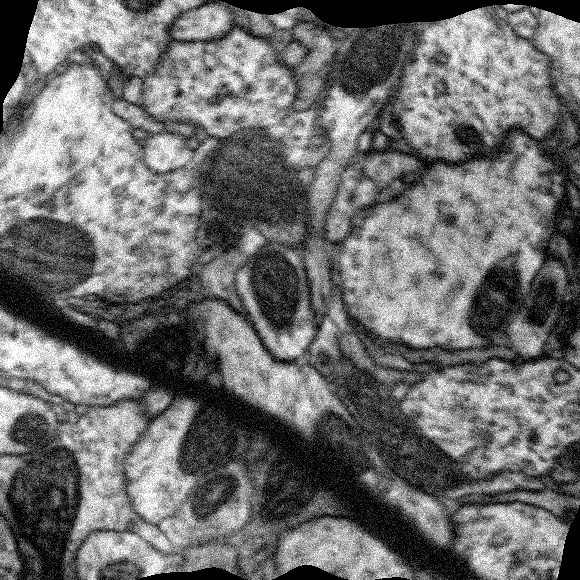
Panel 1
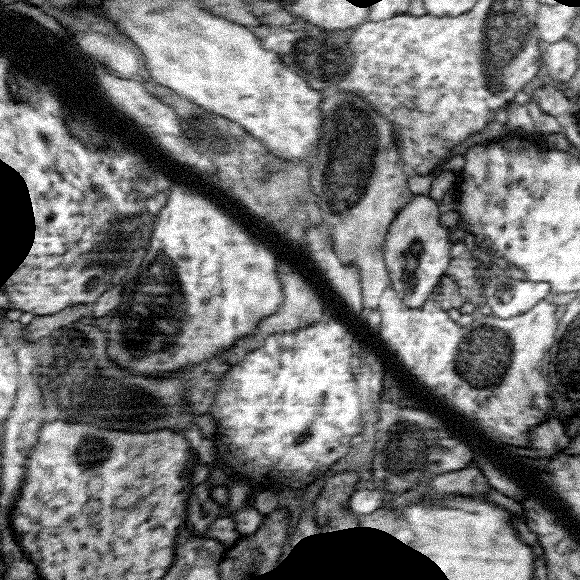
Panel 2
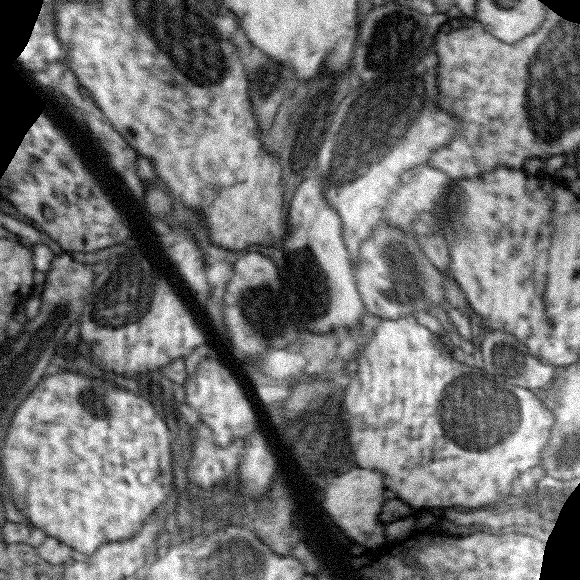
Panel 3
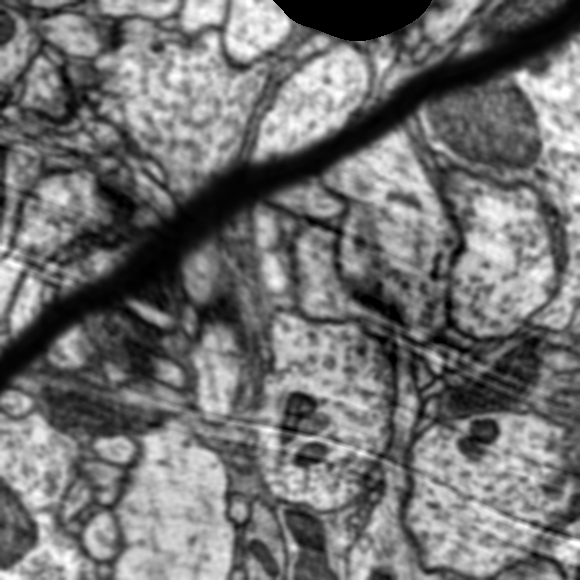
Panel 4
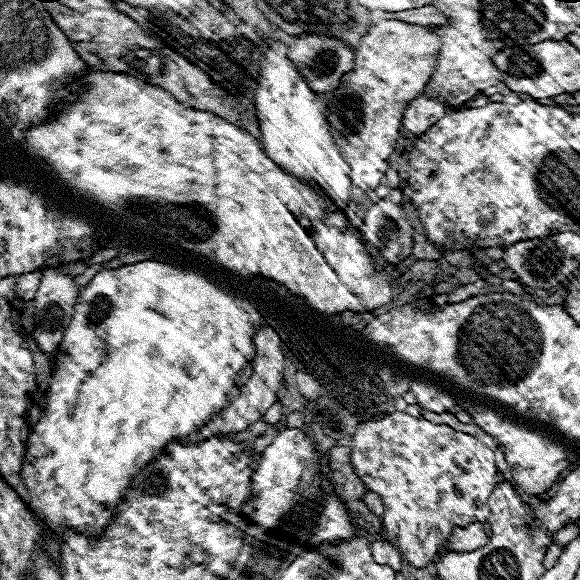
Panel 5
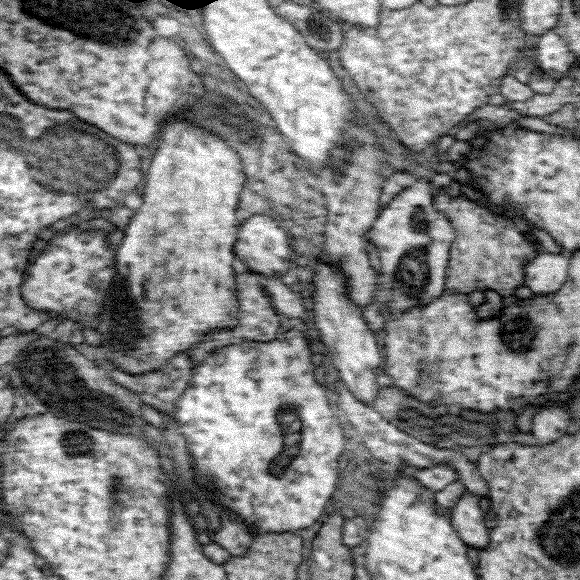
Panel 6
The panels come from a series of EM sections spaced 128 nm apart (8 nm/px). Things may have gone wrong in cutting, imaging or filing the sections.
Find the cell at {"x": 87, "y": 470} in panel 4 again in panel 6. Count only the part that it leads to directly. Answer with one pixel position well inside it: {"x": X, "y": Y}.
{"x": 448, "y": 499}

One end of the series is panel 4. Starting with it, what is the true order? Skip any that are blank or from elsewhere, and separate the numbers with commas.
4, 6, 2, 3, 1, 5

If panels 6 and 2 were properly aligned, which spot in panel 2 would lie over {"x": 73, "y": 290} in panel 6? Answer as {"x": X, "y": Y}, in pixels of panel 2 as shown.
{"x": 113, "y": 272}

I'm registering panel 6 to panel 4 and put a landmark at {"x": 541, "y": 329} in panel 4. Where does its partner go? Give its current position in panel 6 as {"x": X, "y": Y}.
{"x": 15, "y": 329}

